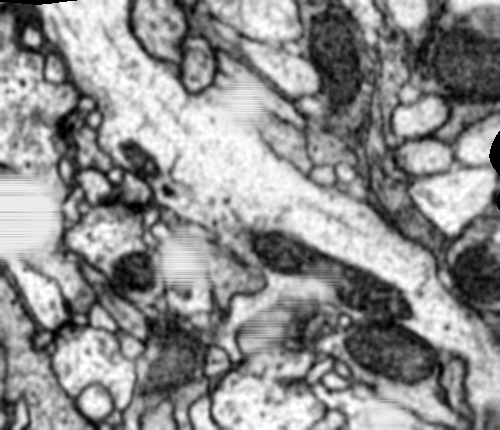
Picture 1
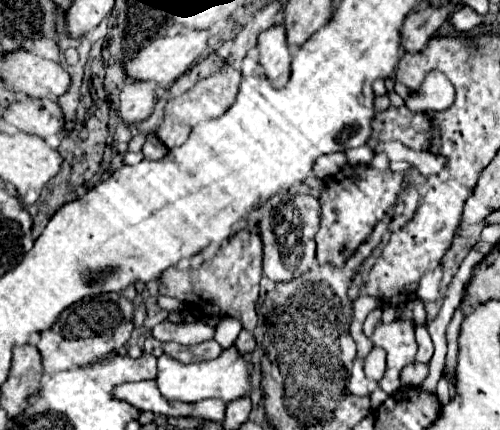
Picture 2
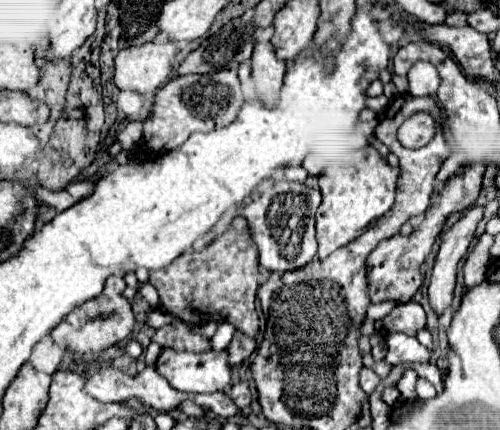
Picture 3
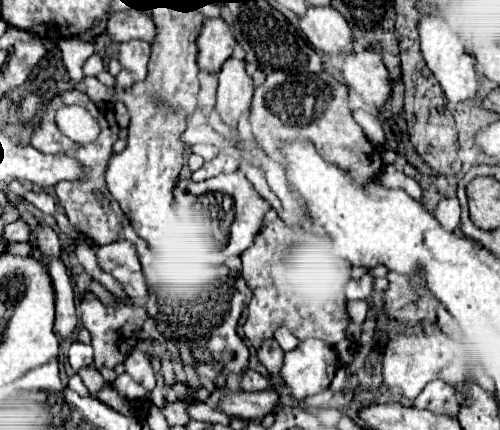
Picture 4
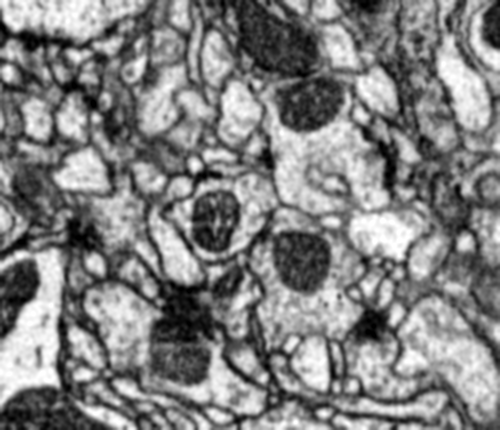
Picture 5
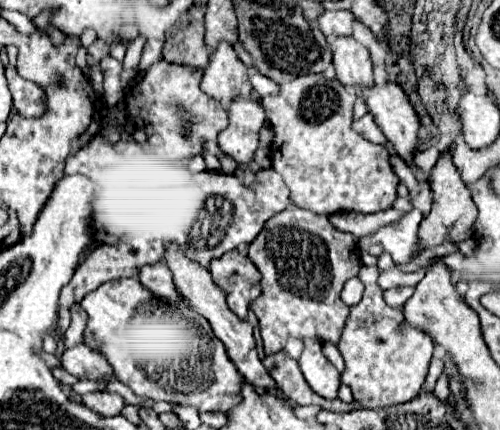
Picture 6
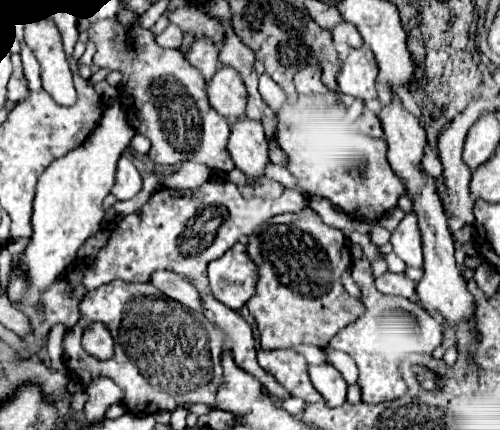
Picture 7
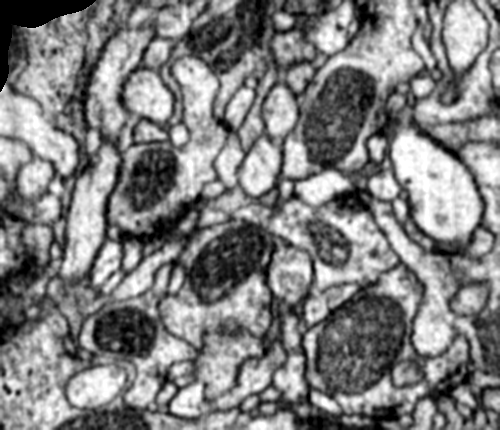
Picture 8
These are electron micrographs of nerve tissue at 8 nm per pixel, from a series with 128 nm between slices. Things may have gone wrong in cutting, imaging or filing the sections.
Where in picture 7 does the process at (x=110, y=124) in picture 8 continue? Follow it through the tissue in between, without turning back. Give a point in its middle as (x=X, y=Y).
(x=378, y=21)

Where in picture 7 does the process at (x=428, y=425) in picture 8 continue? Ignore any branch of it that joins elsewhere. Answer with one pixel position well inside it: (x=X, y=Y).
(x=103, y=393)

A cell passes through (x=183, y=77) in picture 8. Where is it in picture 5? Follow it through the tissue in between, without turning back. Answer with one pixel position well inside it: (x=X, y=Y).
(x=307, y=122)

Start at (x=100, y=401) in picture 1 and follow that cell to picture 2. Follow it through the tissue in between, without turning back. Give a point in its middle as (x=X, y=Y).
(x=374, y=362)

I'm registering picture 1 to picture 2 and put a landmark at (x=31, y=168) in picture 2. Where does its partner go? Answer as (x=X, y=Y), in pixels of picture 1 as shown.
(x=448, y=197)

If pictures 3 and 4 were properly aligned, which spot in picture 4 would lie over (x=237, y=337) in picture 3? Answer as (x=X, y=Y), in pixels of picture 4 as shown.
(x=262, y=337)

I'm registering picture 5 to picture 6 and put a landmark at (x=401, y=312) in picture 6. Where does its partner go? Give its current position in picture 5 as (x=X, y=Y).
(x=404, y=310)

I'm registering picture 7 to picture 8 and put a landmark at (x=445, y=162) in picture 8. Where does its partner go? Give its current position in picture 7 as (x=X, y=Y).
(x=70, y=163)

